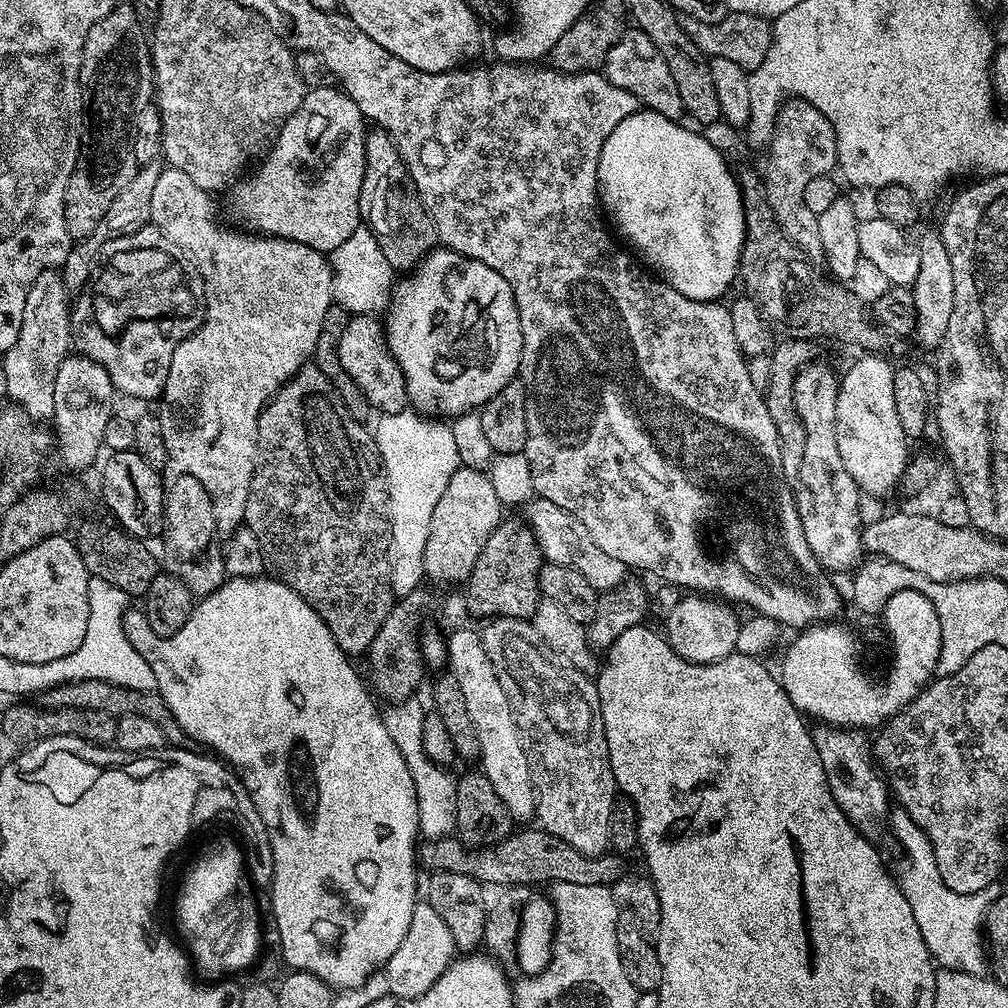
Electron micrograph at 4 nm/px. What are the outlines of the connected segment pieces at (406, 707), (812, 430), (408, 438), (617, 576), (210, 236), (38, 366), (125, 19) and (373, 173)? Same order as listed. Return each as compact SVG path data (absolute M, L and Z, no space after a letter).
M419 699L392 702L383 709L382 715L386 730L390 730L390 738L402 750L402 758L406 758L406 766L410 766L410 778L414 778L414 790L418 798L418 820L420 822L420 836L425 841L441 840L443 836L450 836L456 832L456 782L457 777L451 776L440 764L435 764L424 753L424 708L419 704Z
M818 363L805 365L792 380L794 406L806 434L802 466L794 488L796 509L798 518L802 518L802 534L806 534L806 542L814 558L820 562L820 567L825 570L855 570L866 556L864 543L860 540L862 493L854 478L846 474L846 466L842 466L842 454L838 454L836 407L840 381L837 373L832 373L830 365Z
M405 410L389 416L381 415L374 427L376 451L380 454L384 486L388 489L388 521L392 523L392 590L409 588L411 592L425 583L424 555L426 554L426 538L430 535L430 518L434 518L434 506L438 506L438 498L446 491L450 478L462 466L460 460L460 444L456 436L447 428L447 423L436 418L421 416L415 410Z
M533 498L523 505L522 516L529 528L532 529L534 538L540 547L540 555L549 564L558 566L570 566L570 570L578 570L590 586L594 586L597 593L603 594L612 591L613 588L620 587L626 580L626 569L618 558L610 558L606 550L601 550L595 542L590 530L574 518L562 506L554 506L554 502Z
M171 166L165 167L158 174L158 183L154 185L154 194L150 201L151 223L174 246L178 246L185 252L189 260L198 270L198 274L204 283L204 321L197 332L185 338L174 350L174 358L170 358L170 374L166 378L166 386L162 403L158 409L158 415L162 422L162 438L166 438L166 450L168 460L162 469L163 479L166 481L164 490L164 556L162 552L162 564L166 567L167 575L176 576L192 592L193 597L203 598L209 596L214 590L218 590L226 579L224 571L224 545L235 533L236 529L244 524L244 511L246 510L246 498L250 490L252 475L256 469L256 442L258 440L258 418L261 410L268 405L280 390L280 385L285 384L299 368L305 367L310 358L315 357L318 346L318 333L322 331L322 318L326 310L334 303L332 298L332 265L329 257L323 252L314 250L302 242L294 242L277 236L261 236L249 234L244 230L237 230L235 227L227 228L224 224L216 221L216 204L213 197L202 186L182 174L182 170Z
M49 270L38 277L34 286L30 286L26 294L26 310L22 310L22 330L18 330L18 342L14 342L14 346L10 346L10 350L2 356L7 399L32 420L51 421L54 414L54 378L58 378L58 366L62 366L69 352L70 293L64 286L63 275Z
M122 2L110 14L106 14L106 18L102 18L102 22L98 22L94 26L90 26L90 34L86 34L86 42L84 43L84 53L82 54L82 62L80 63L80 86L82 89L82 131L80 134L80 155L76 158L76 169L72 172L70 182L66 186L66 198L64 199L64 217L66 218L66 230L72 235L73 241L85 240L87 236L94 230L94 226L98 226L98 222L102 222L102 218L106 214L106 210L110 210L110 202L114 202L114 198L118 198L118 194L122 194L122 186L130 183L130 178L134 178L138 167L135 158L135 146L137 137L134 135L136 115L143 107L151 105L154 100L154 77L152 74L152 53L150 51L150 40L144 36L144 28L140 25L141 13L137 11L131 3Z
M373 127L364 137L366 166L360 191L360 215L376 236L386 262L393 270L412 270L437 247L438 241L428 211L416 193L404 159L398 154L394 142L382 128Z

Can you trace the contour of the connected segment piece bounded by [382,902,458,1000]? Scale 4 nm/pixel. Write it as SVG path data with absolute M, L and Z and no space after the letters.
M417 902L414 914L410 920L410 930L406 930L406 938L402 938L402 946L394 950L394 954L384 965L382 973L389 980L391 995L398 1000L413 1000L426 994L438 978L452 966L452 961L457 959L458 949L454 938L450 935L450 926L442 922L438 910L427 902Z

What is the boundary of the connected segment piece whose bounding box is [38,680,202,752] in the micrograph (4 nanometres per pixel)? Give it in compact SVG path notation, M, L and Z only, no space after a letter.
M79 680L69 684L59 684L39 693L39 703L45 708L85 708L86 710L98 710L102 714L110 714L117 718L138 714L138 718L146 718L149 722L162 729L165 745L181 748L187 752L200 752L202 745L197 740L190 738L186 730L170 714L170 706L160 697L159 692L147 692L146 690L130 690L130 686L118 686L114 682L102 682L101 680Z

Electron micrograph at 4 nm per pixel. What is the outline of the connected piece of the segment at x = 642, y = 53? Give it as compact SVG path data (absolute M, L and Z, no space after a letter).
M626 30L622 38L610 50L602 65L603 75L608 77L614 86L622 86L622 90L630 90L634 98L638 98L645 109L662 114L666 118L679 121L684 116L682 98L678 94L678 86L674 86L674 78L670 78L670 70L666 62L662 62L662 54L639 30Z

